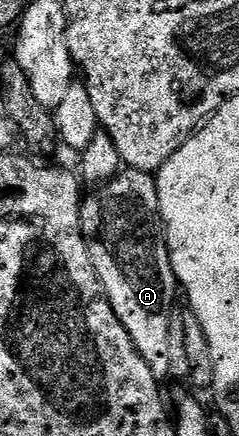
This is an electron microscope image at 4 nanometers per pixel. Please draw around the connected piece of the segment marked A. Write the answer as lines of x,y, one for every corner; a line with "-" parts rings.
128,168
119,172
113,180
107,180
103,186
95,189
96,196
85,195
80,205
80,225
84,235
93,245
100,244
104,252
112,252
112,256
93,255
94,270
104,288
114,314
118,314
118,322
126,326
138,354
146,358
150,370
157,378
167,377
172,370
170,362
170,322
172,309
177,307
176,292
178,281
172,269
172,259
168,253
168,238
164,230
164,219
160,213
158,202
158,186
155,175
151,172
140,172
136,168

